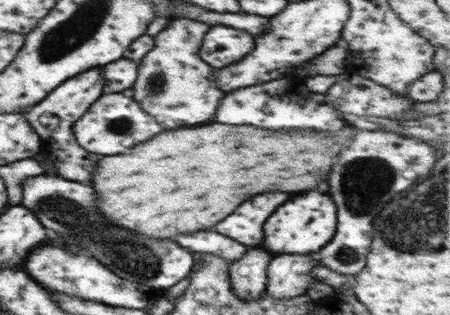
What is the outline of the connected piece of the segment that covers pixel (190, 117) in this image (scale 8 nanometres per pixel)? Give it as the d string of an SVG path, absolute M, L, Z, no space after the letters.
M189 18L173 20L167 25L167 30L153 36L154 46L140 61L139 76L133 84L135 94L133 90L129 94L147 114L163 124L163 130L209 122L215 114L215 102L219 106L219 100L223 98L223 92L211 80L215 70L199 58L201 40L207 30L209 26L203 21Z

